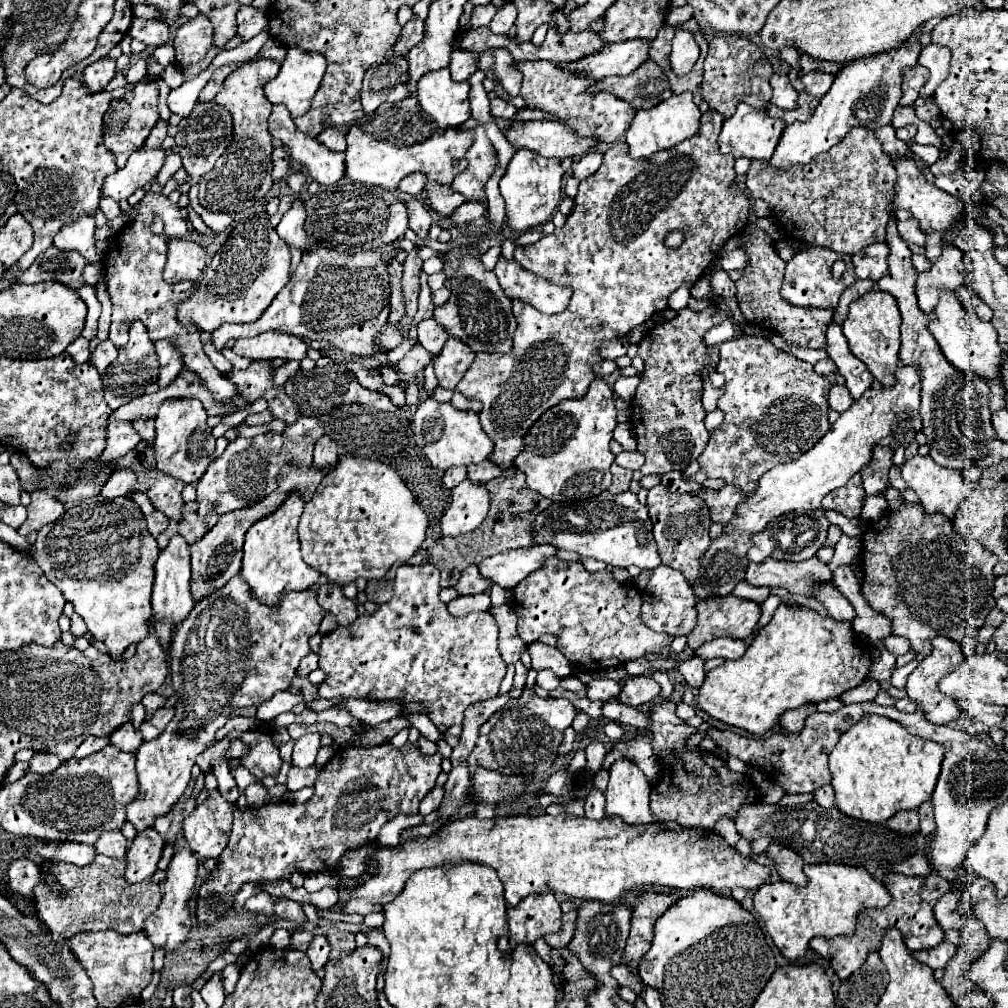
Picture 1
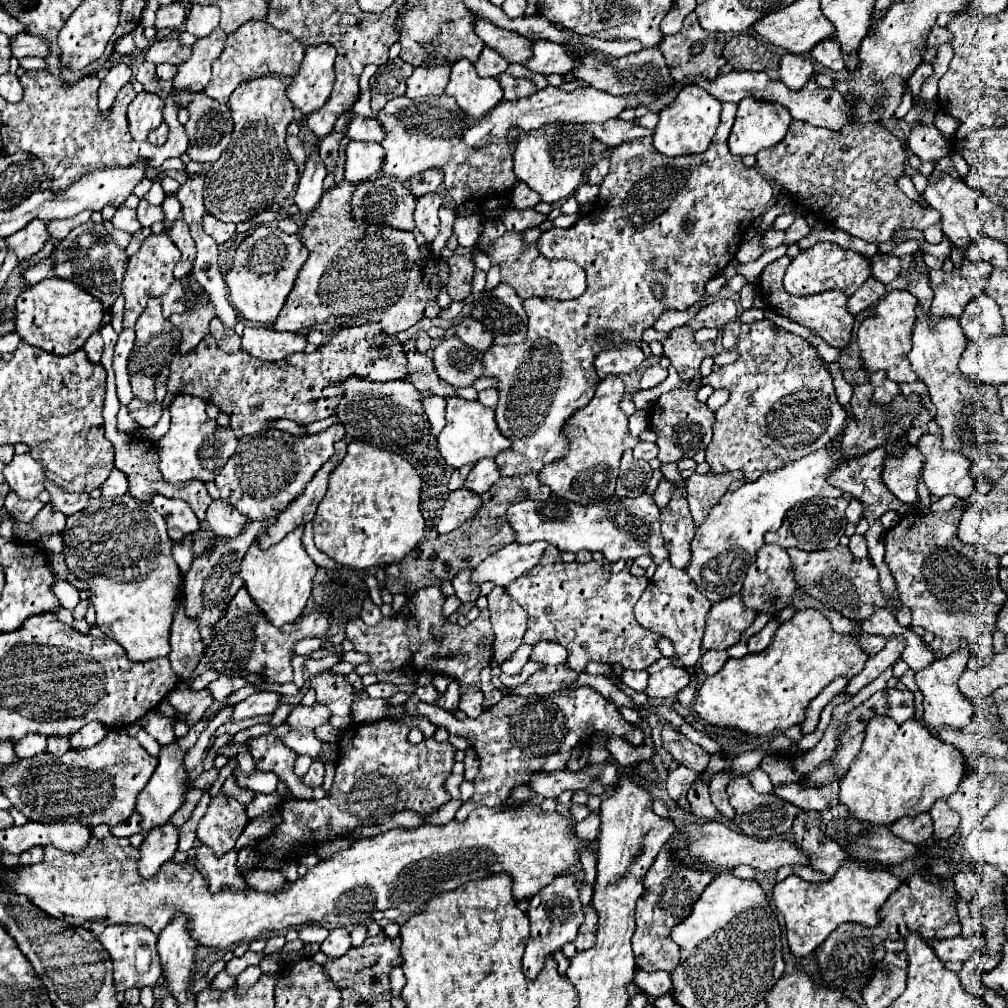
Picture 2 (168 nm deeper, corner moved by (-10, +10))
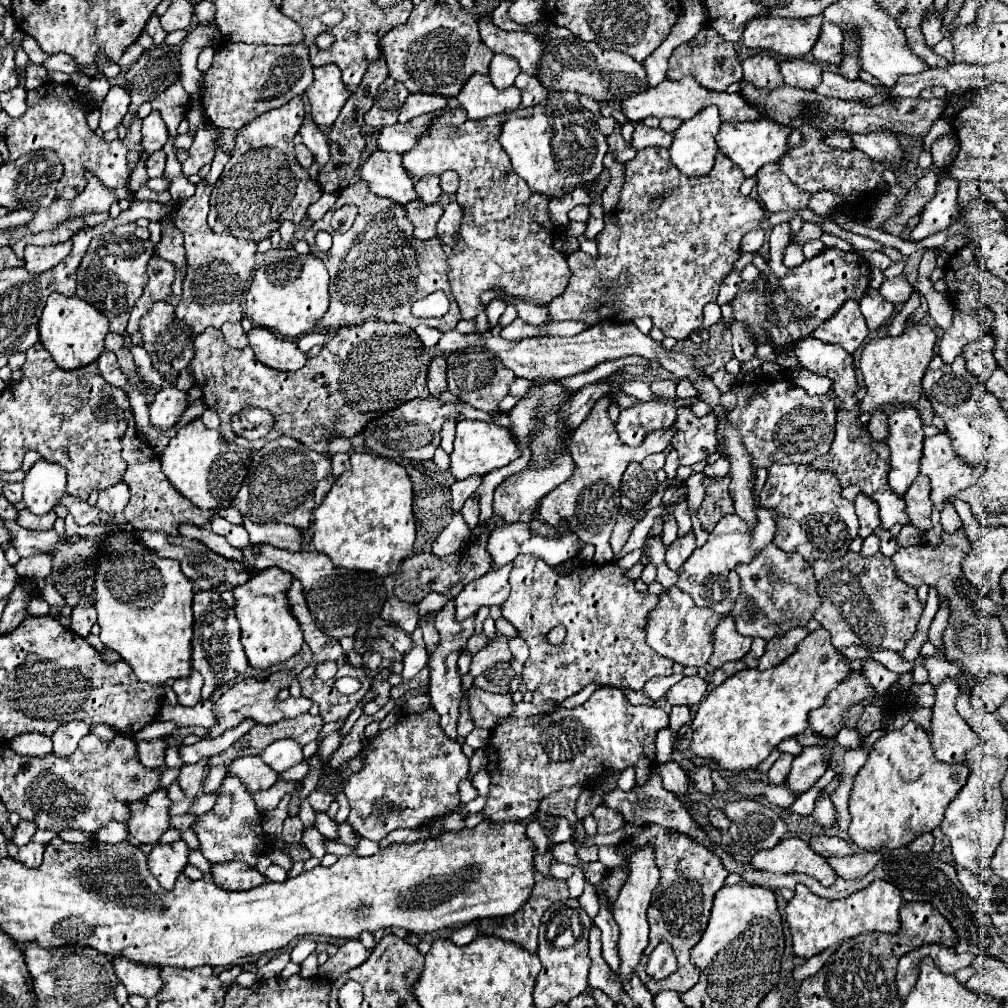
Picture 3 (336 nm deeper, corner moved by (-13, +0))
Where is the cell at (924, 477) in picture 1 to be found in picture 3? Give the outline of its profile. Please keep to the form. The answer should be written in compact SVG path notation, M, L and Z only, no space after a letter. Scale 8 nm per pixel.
M937 434L923 440L921 474L931 480L931 502L939 506L959 490L975 484L983 474L983 466L961 462L947 434Z

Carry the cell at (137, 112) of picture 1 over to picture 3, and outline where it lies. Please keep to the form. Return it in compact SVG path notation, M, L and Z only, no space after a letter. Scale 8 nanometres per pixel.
M151 112L145 120L143 120L143 140L141 140L141 146L143 146L143 152L147 154L153 154L155 150L161 150L169 138L169 132L167 132L167 126L161 118L159 112Z

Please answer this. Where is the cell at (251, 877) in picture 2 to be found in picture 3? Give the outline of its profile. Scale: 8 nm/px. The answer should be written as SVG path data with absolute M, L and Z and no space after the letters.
M227 862L211 866L213 882L225 890L251 890L267 882L263 874L249 868L245 862Z

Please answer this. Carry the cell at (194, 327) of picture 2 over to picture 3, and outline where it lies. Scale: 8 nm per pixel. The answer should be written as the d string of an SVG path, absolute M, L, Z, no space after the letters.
M201 180L191 198L177 204L177 218L173 224L185 236L185 256L187 274L183 280L183 296L175 308L177 318L185 320L195 334L201 334L207 326L221 328L225 322L243 320L243 292L251 286L255 272L257 244L251 240L241 240L225 234L215 234L207 226L211 186Z

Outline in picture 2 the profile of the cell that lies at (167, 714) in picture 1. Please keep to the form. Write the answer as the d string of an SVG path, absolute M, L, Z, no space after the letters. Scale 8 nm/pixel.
M180 682L168 696L166 700L174 706L176 710L176 716L186 716L186 724L188 726L194 726L204 710L212 704L212 694L206 692L206 690L200 690L200 692L194 692L188 688L188 684Z

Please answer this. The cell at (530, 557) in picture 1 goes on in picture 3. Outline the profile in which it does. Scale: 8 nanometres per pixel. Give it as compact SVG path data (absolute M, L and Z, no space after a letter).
M511 564L491 570L463 588L455 600L455 620L463 622L475 616L483 606L501 606L507 600Z

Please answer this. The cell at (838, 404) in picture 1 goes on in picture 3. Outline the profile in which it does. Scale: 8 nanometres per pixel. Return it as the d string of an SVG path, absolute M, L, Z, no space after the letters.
M873 412L871 414L871 422L869 422L869 432L873 436L873 440L877 442L885 442L887 440L887 414L885 412Z

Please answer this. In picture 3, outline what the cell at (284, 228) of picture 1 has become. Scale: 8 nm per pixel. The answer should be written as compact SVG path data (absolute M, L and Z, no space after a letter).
M311 114L305 118L299 134L303 136L303 144L315 154L317 168L323 168L329 158L329 140L325 132L321 132L321 128L311 120Z

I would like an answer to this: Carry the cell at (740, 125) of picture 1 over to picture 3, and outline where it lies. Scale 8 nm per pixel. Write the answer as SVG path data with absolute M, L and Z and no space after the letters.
M763 118L763 120L753 120L753 122L721 124L721 130L717 134L717 142L719 142L721 152L733 164L737 164L747 178L751 178L751 176L757 174L757 170L761 166L765 166L767 162L775 162L775 160L779 160L785 154L785 150L787 150L787 136L789 134L791 134L789 126L775 124L775 122L769 122L767 118Z

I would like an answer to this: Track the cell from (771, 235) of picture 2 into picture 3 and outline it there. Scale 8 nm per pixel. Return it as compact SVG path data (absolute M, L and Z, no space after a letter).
M805 222L803 228L801 228L801 232L799 232L799 236L793 236L793 242L799 244L799 246L803 246L803 244L809 242L809 240L821 238L821 234L823 234L823 228L821 228L821 226L811 224L811 222Z

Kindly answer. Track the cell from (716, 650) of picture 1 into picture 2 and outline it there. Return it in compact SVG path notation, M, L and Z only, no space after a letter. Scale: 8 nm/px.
M770 620L770 622L764 626L762 632L754 634L754 636L748 640L748 650L750 650L750 652L762 652L762 650L770 644L770 640L772 640L772 636L774 636L774 632L776 632L778 626L780 626L780 624L778 624L776 620Z

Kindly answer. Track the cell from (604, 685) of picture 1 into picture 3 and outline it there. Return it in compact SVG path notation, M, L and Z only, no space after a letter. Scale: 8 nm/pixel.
M673 674L673 676L667 676L667 678L651 678L651 680L645 684L643 692L645 692L649 698L659 700L661 696L665 696L665 694L669 692L669 688L671 688L673 684L677 684L681 678L683 678L683 674Z

